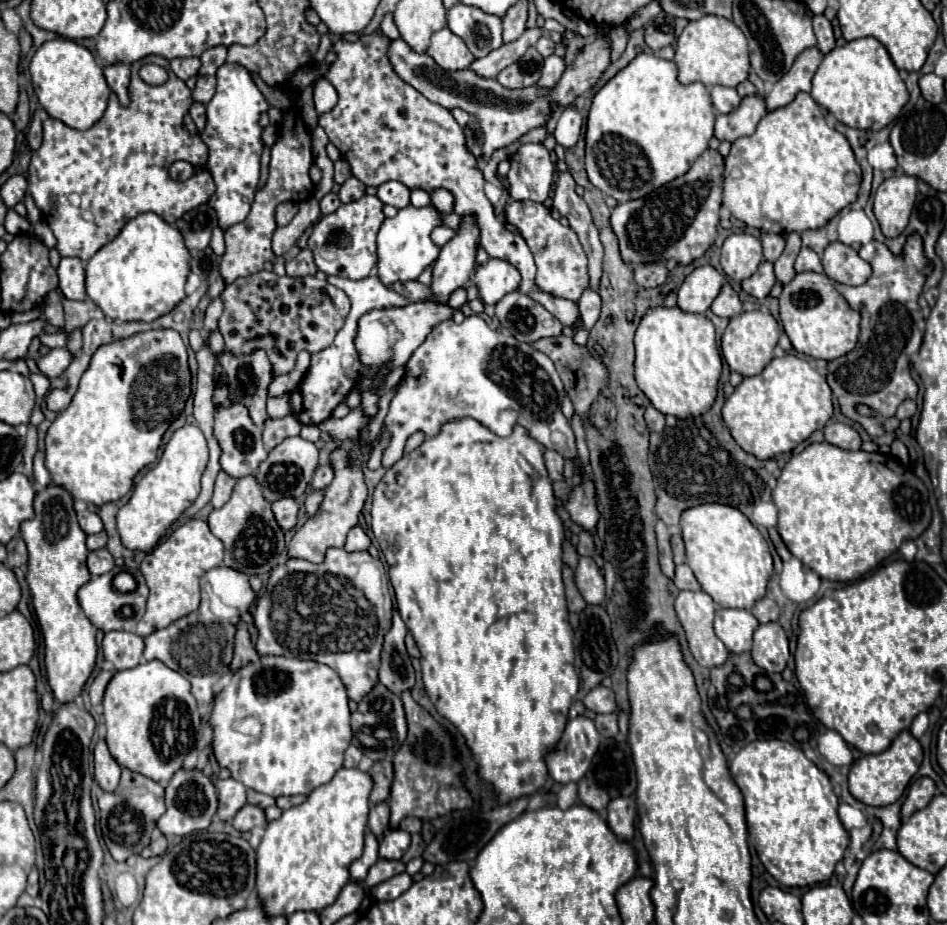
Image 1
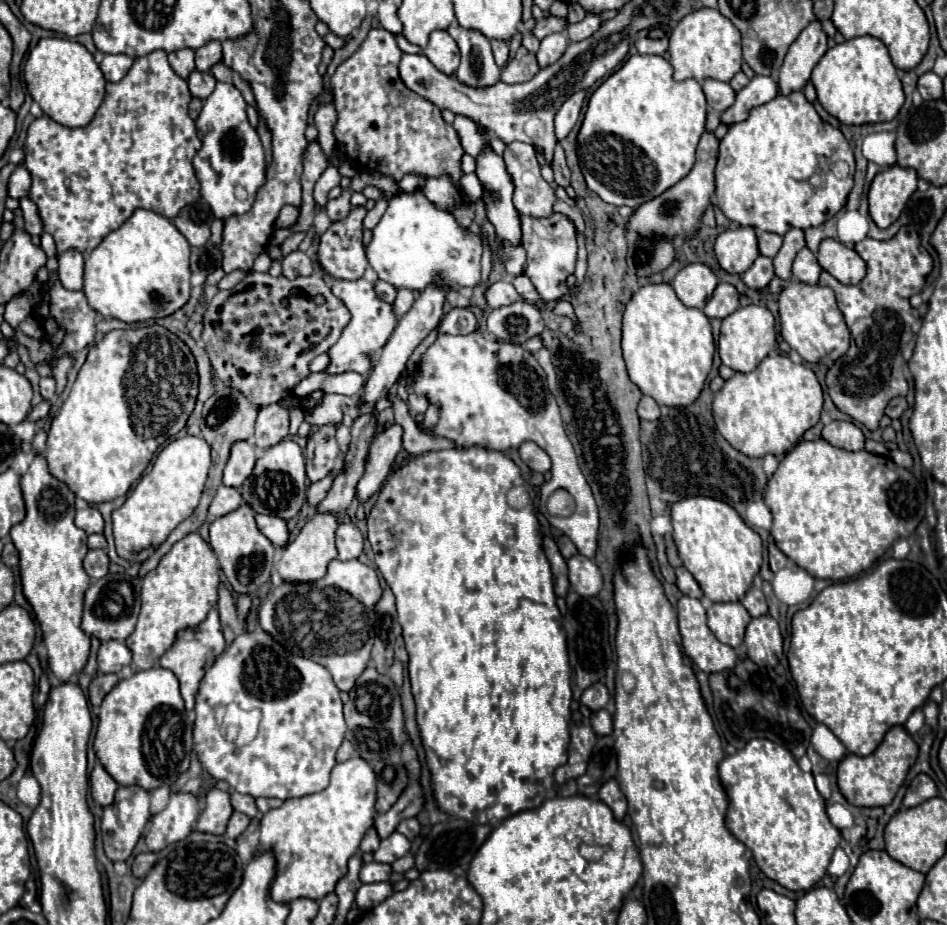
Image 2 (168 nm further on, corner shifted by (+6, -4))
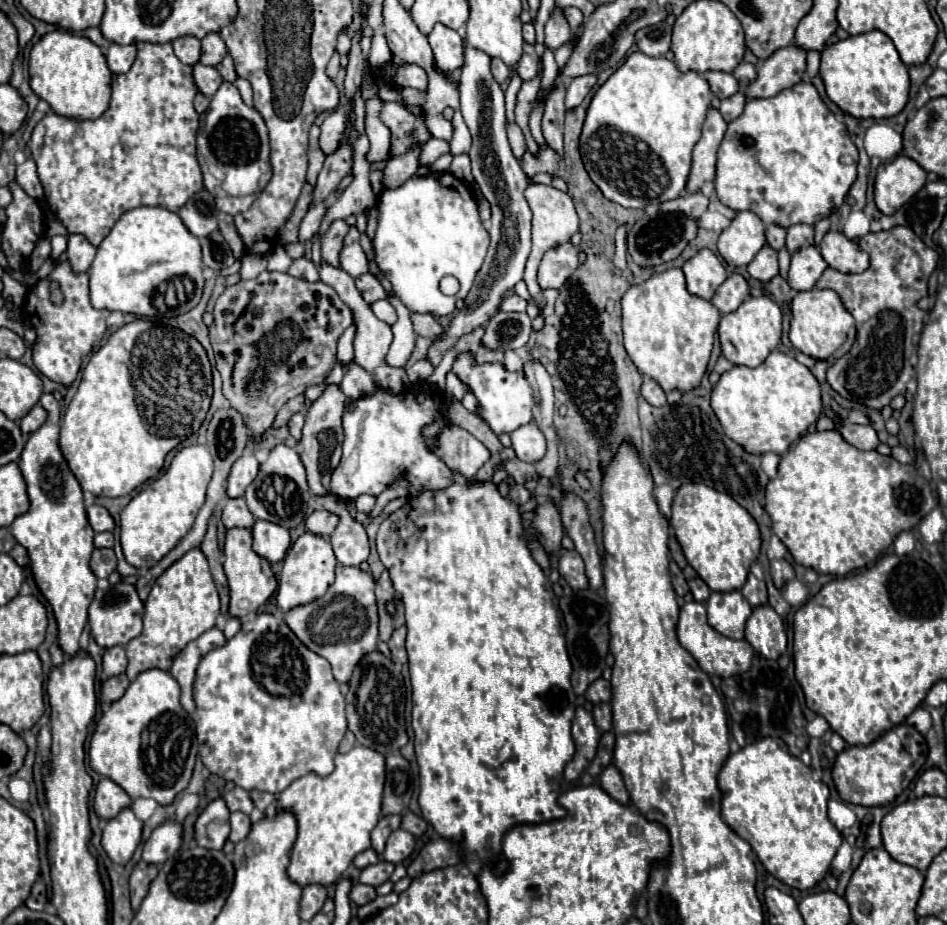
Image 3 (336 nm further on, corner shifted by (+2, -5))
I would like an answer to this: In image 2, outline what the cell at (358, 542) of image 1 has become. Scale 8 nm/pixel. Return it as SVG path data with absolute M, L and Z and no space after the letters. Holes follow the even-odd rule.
M340 524L336 532L336 548L338 548L338 558L340 560L352 560L362 554L364 538L356 524Z

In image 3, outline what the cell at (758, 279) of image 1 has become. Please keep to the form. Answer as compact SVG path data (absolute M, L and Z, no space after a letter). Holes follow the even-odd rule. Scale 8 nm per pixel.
M764 245L764 249L760 249L760 253L748 263L748 273L760 281L770 281L772 277L776 277L778 275L778 251L772 249L770 245Z

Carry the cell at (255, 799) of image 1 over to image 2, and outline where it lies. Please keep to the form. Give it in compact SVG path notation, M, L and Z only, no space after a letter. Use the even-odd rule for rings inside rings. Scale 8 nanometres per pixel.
M232 792L230 800L232 800L232 806L234 806L236 812L244 812L250 818L254 818L258 814L258 808L256 808L252 796L246 796L246 794L240 794L240 792Z

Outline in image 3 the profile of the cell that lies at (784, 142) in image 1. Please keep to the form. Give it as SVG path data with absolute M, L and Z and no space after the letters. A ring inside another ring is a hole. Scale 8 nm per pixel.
M800 81L774 97L748 99L744 113L728 123L717 151L716 195L726 207L734 211L754 211L764 223L776 223L784 229L796 223L814 225L842 205L857 177L858 156L846 125L834 117L810 81Z

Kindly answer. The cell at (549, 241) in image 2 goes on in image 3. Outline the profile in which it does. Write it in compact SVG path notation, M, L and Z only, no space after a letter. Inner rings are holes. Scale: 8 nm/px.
M564 243L556 249L550 249L542 257L538 269L538 283L542 289L560 289L576 267L578 267L578 249L572 243Z

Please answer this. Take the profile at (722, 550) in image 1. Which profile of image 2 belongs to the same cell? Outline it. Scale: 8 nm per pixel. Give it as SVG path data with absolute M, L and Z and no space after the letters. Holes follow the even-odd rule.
M704 496L676 502L672 506L672 526L680 560L696 576L704 596L712 602L740 602L762 566L760 536L744 524L732 506Z

